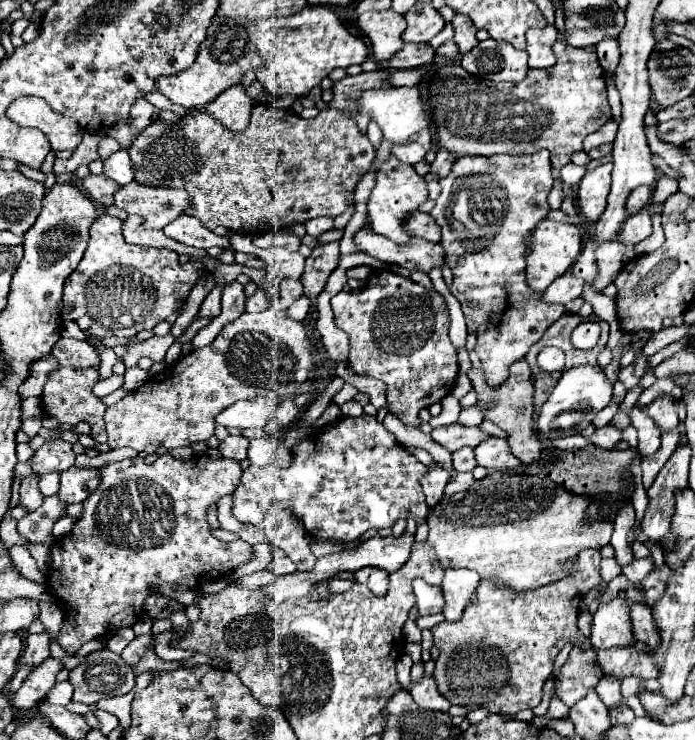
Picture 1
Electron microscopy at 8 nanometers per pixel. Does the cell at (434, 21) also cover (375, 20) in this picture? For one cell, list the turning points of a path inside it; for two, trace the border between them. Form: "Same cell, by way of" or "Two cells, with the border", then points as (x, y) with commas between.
Two cells, with the border (404, 15), (407, 22), (407, 28), (405, 29), (404, 34), (402, 34), (402, 40), (404, 42)

